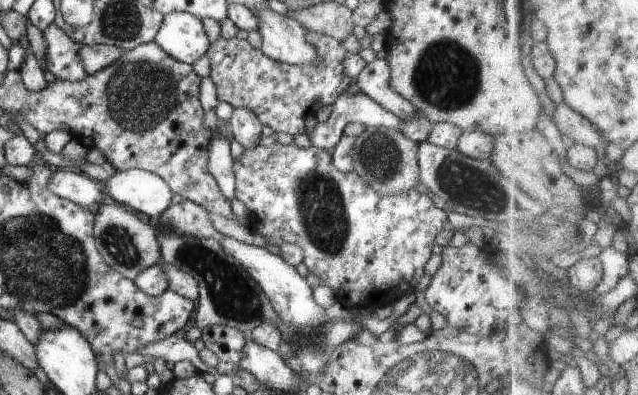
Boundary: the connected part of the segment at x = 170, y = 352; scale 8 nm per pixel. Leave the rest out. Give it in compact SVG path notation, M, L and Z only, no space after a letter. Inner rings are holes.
M182 329L172 334L172 336L163 338L157 343L145 346L139 351L140 354L152 356L155 359L162 359L166 362L180 362L188 360L198 373L214 373L216 370L208 367L198 355L199 351L193 343L186 338L186 332Z

